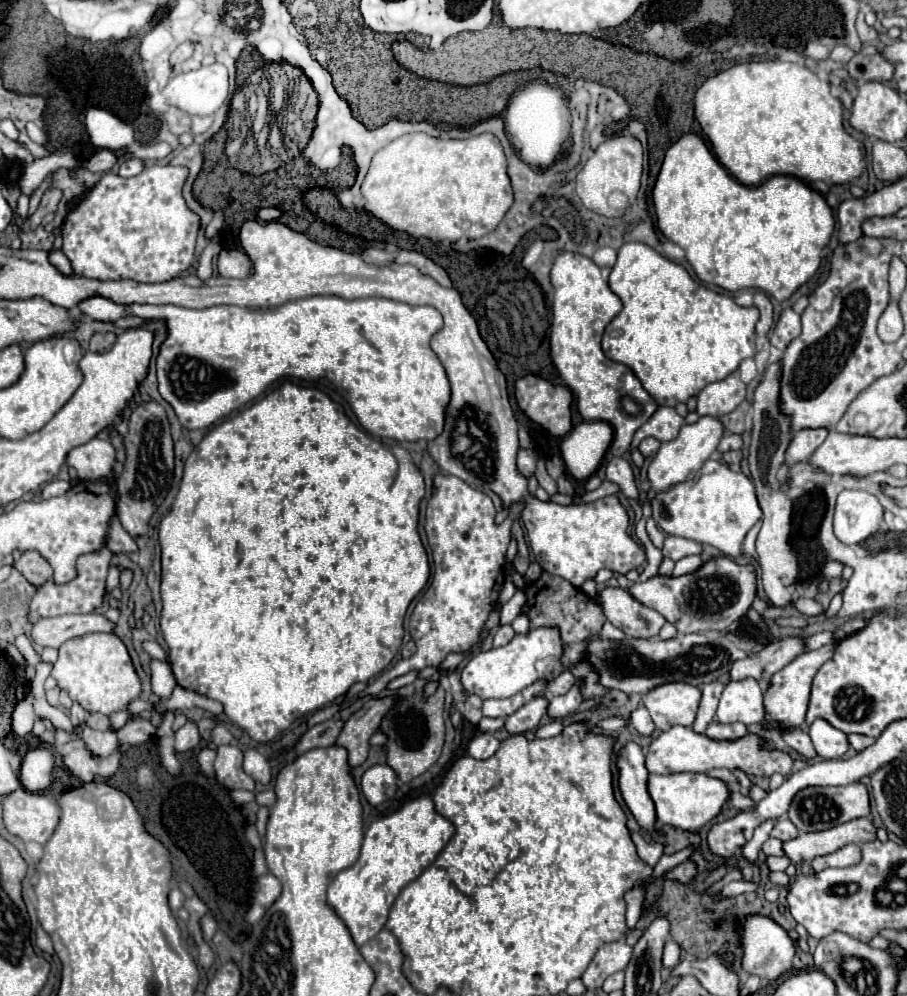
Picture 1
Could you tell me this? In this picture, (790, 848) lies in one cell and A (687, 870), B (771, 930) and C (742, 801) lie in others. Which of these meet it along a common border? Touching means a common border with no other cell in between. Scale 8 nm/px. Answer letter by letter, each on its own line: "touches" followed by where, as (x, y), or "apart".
A: apart
B: apart
C: apart

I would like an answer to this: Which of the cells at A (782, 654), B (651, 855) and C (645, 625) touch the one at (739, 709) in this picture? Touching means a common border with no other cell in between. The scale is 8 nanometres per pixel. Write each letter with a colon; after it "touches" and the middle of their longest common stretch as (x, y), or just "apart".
A: touches (747, 678)
B: apart
C: apart

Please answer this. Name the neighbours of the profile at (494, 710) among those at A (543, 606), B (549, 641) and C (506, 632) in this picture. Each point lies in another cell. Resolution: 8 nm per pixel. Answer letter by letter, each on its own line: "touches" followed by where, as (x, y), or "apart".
A: apart
B: touches (502, 698)
C: apart

